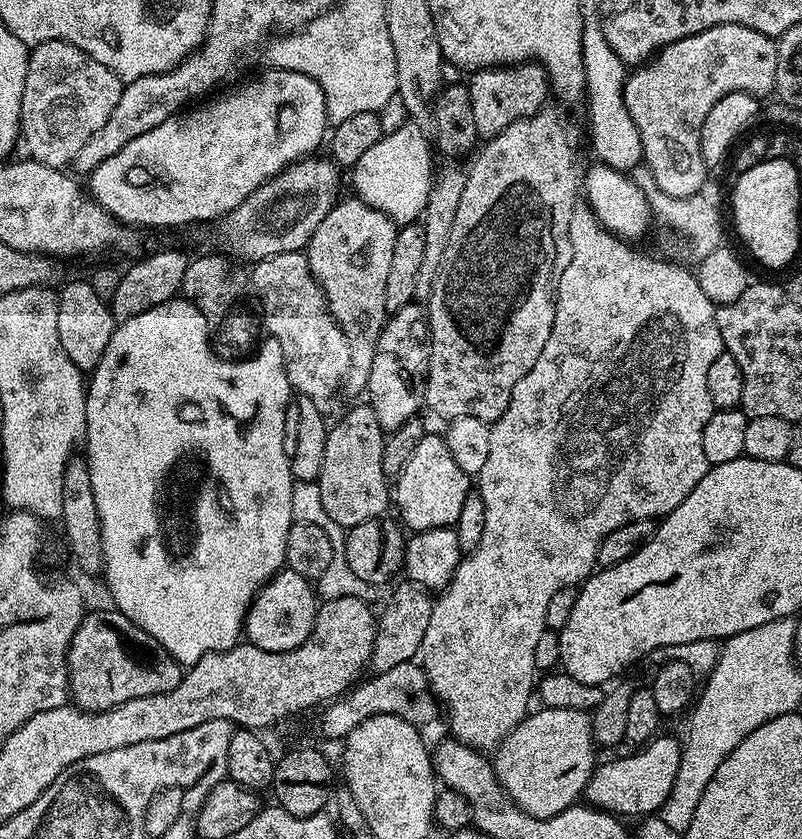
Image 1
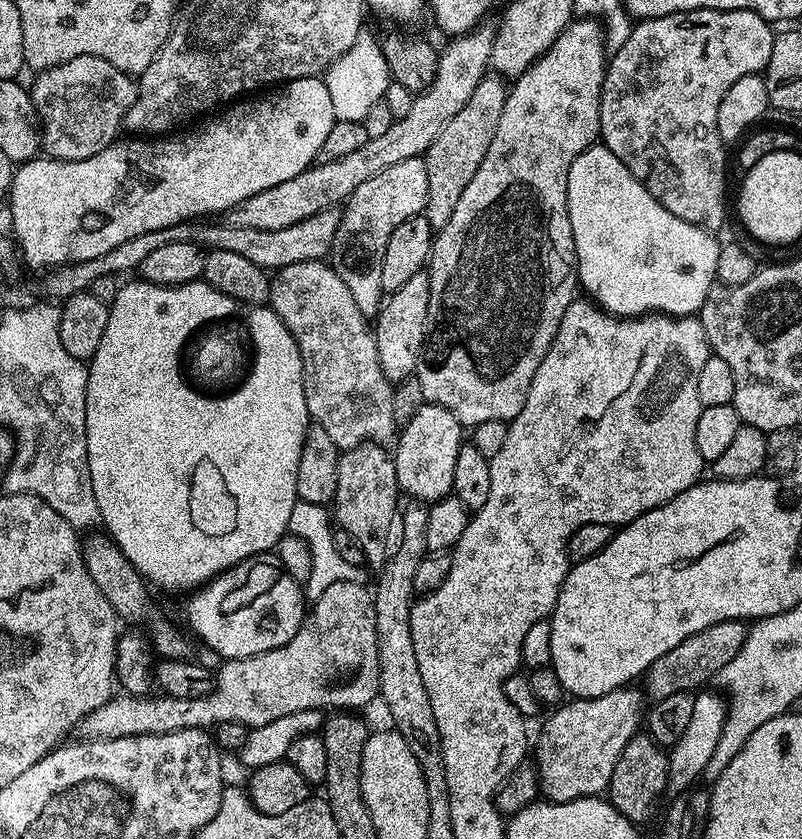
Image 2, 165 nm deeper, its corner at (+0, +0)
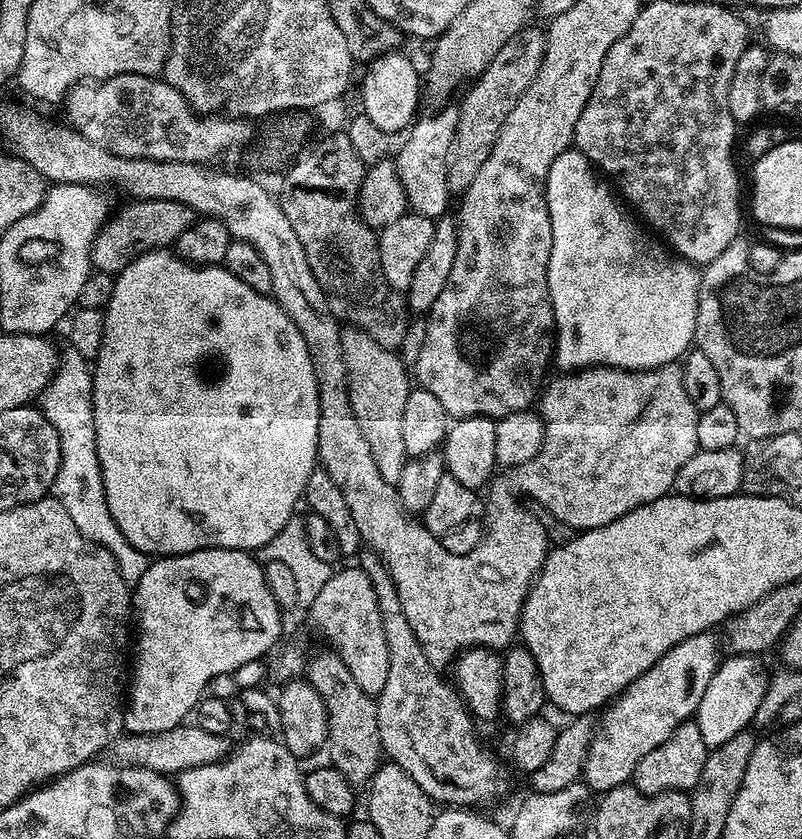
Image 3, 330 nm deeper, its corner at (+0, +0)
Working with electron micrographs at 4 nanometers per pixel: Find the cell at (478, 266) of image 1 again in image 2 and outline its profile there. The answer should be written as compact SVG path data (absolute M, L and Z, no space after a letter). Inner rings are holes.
M592 18L573 19L566 26L566 30L558 34L554 46L550 46L550 50L546 50L546 54L542 54L542 58L531 64L509 87L502 118L498 118L498 130L494 130L494 142L490 142L486 158L482 158L482 166L478 166L478 174L474 174L474 178L470 178L470 186L462 190L462 198L458 198L458 206L454 206L454 215L450 217L450 222L446 222L446 226L442 226L435 233L432 254L426 265L430 278L428 334L424 338L424 349L420 351L414 379L418 386L422 386L422 394L427 403L450 410L450 414L454 414L454 418L458 418L462 426L499 420L511 422L515 416L522 414L522 406L526 406L526 394L530 394L534 374L538 374L538 366L542 366L542 358L546 358L546 350L550 350L554 334L558 334L558 326L562 326L562 314L566 314L573 300L577 299L576 251L568 213L568 175L570 166L574 166L574 158L578 158L578 154L597 143L600 135L600 95L604 85L605 67L606 37L603 27Z

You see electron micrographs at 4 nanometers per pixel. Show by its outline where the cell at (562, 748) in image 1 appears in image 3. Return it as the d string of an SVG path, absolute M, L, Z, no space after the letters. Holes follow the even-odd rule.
M715 631L694 634L662 652L650 670L630 682L630 686L623 688L620 695L603 709L604 717L599 717L596 735L586 754L583 783L596 794L629 783L634 766L638 766L650 750L662 746L682 722L695 717L698 702L702 702L702 694L706 694L706 686L710 686L710 678L714 678L721 659L722 644Z

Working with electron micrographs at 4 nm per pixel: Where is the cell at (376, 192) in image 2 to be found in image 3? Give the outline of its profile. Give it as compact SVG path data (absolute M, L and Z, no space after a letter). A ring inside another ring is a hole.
M456 106L448 107L432 110L436 112L430 113L429 116L421 115L407 129L403 137L404 145L401 146L400 153L395 153L394 156L398 178L402 178L402 186L406 190L409 209L433 218L439 218L449 211L448 157L452 155L452 143L460 109Z

